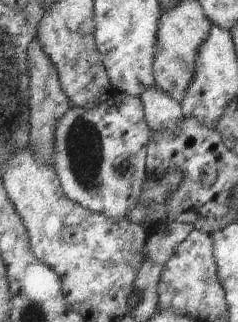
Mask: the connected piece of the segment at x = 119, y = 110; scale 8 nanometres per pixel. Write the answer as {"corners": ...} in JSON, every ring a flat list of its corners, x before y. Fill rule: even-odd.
{"corners":[[113,92,108,99,103,100,97,106,92,108,78,108,77,106,70,105,65,110,65,113,60,114,57,120,57,124,53,128,53,154,49,164,52,166,52,170,55,172,56,178,61,186,61,191,75,204,79,204,82,208,89,210,96,214,105,214,107,218,111,220,127,219,127,214,137,206,137,200,141,196,141,188,143,188,143,182,145,182,146,173,144,170,144,159,146,156,145,146,147,145,149,134,149,128,145,123,145,114,139,100,139,97,125,95,124,93]]}

